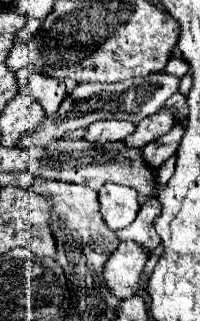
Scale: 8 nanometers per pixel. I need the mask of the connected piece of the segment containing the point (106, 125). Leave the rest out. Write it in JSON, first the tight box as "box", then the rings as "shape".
{"box":[85,120,135,144],"shape":[[[101,120],[101,122],[93,122],[87,130],[85,140],[95,142],[95,144],[105,144],[105,142],[119,142],[125,140],[125,136],[129,136],[133,132],[135,124],[133,122],[125,122],[125,120]]]}

